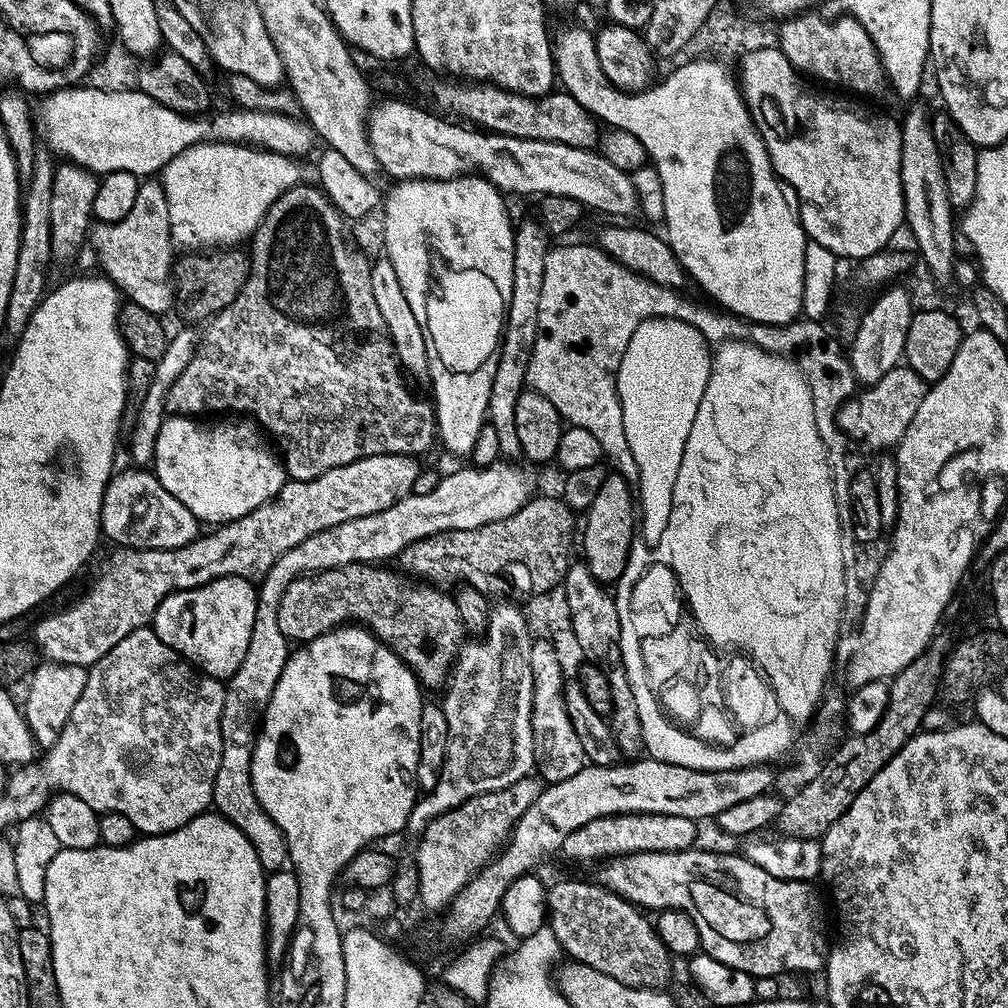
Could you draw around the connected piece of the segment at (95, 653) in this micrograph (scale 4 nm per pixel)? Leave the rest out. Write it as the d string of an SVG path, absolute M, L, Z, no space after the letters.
M378 454L355 460L346 466L331 468L313 480L289 479L273 500L268 500L253 512L247 512L236 520L229 520L213 527L216 529L209 536L200 534L196 540L178 549L113 547L113 552L101 562L88 592L82 593L73 604L66 605L61 612L52 612L37 622L35 647L39 655L45 661L54 664L94 665L98 658L102 658L111 648L118 646L118 642L122 642L126 634L151 625L156 608L163 600L173 595L172 591L176 594L188 592L191 588L201 588L203 584L223 576L241 576L253 582L263 580L270 566L274 566L274 562L278 562L278 558L282 558L286 550L298 546L298 542L306 542L306 538L310 538L315 532L333 528L347 520L381 512L409 495L422 469L422 464L417 460L419 459L415 455Z

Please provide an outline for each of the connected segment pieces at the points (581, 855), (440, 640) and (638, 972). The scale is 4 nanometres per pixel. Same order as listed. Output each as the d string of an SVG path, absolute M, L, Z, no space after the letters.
M646 813L620 814L618 816L600 816L572 831L563 843L561 851L572 860L590 860L596 854L596 846L600 850L608 851L608 854L623 854L630 851L645 851L647 846L653 852L679 852L695 845L697 823L688 818L680 818L678 815L648 815Z
M361 562L343 564L340 567L301 576L291 583L282 596L282 602L279 603L279 629L289 641L307 642L351 622L367 626L373 636L378 637L400 656L421 685L443 685L450 675L456 654L466 639L466 625L460 613L457 597L447 596L444 593L447 591L411 578L403 571L391 572L384 567L388 566L381 566L376 562Z
M558 882L547 889L548 926L552 929L555 943L564 948L575 963L586 964L592 969L609 974L623 985L635 988L664 988L673 977L674 962L671 953L661 939L658 938L655 925L639 907L622 899L616 892L593 882Z

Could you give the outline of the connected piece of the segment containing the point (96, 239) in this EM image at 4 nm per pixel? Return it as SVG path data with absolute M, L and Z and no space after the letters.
M148 178L141 183L134 198L134 206L115 222L100 222L91 229L90 246L100 259L103 275L107 276L125 297L141 312L151 312L153 316L163 317L164 312L173 311L176 303L176 289L172 287L172 265L174 241L170 230L170 206L166 202L164 185L159 179Z

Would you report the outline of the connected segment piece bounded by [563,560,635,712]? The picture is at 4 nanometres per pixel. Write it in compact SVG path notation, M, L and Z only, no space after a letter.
M573 561L564 575L563 586L570 607L571 622L577 641L580 643L585 657L603 668L612 690L614 712L622 706L634 706L635 698L629 688L626 672L621 656L621 630L615 597L592 575L586 563Z

